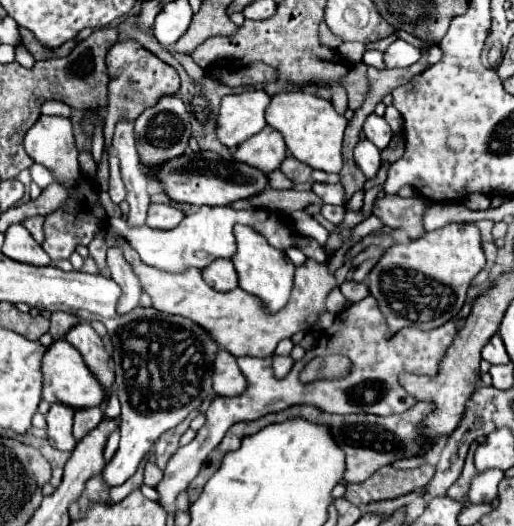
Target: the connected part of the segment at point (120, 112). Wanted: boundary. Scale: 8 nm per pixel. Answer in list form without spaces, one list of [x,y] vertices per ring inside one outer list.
[[[136,40],[116,42],[106,54],[106,64],[110,72],[110,84],[108,84],[106,122],[104,122],[104,150],[110,152],[116,120],[122,120],[122,118],[136,120],[136,116],[140,116],[144,108],[150,108],[152,104],[156,104],[160,96],[176,94],[180,88],[180,78],[170,64],[162,62],[158,56],[154,56],[150,50],[140,46],[140,42]]]

